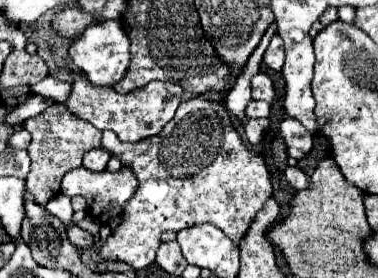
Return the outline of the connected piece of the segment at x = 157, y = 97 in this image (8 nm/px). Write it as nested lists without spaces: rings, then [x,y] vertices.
[[[77,73],[79,77],[73,81],[71,93],[65,101],[65,107],[69,109],[69,113],[73,113],[79,119],[89,121],[91,125],[95,125],[97,129],[105,131],[111,129],[117,133],[117,137],[121,141],[129,141],[129,143],[137,143],[141,139],[153,137],[157,133],[161,133],[161,129],[165,127],[165,123],[169,123],[181,103],[183,97],[183,89],[177,83],[163,83],[163,81],[151,81],[147,87],[135,89],[127,95],[119,95],[113,89],[103,89],[103,87],[95,87],[93,83],[81,79],[81,73]]]

